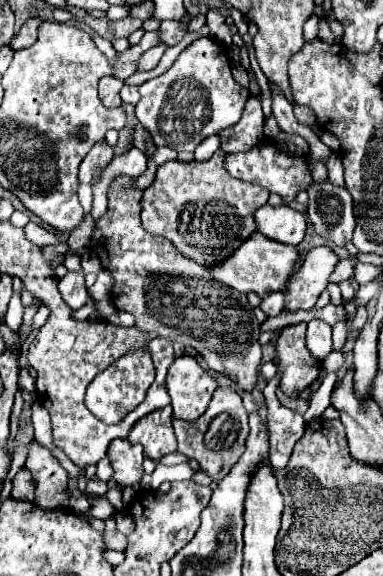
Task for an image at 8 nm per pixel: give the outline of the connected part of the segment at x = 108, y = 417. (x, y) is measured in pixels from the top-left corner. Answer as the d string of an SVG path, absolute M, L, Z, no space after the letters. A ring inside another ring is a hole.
M131 350L92 380L92 384L86 390L86 406L104 424L116 424L144 400L146 390L150 388L152 382L154 382L154 366L148 351Z

